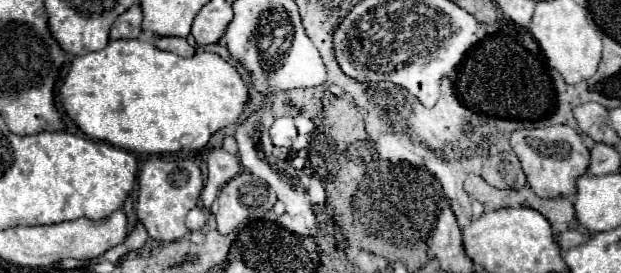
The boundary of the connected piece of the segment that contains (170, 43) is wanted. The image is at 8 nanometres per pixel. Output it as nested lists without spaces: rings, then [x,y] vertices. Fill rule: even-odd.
[[[156,37],[154,45],[162,51],[170,51],[170,53],[176,51],[176,55],[180,55],[180,57],[192,57],[196,53],[196,49],[190,47],[188,41],[182,37],[160,37],[160,39]]]

